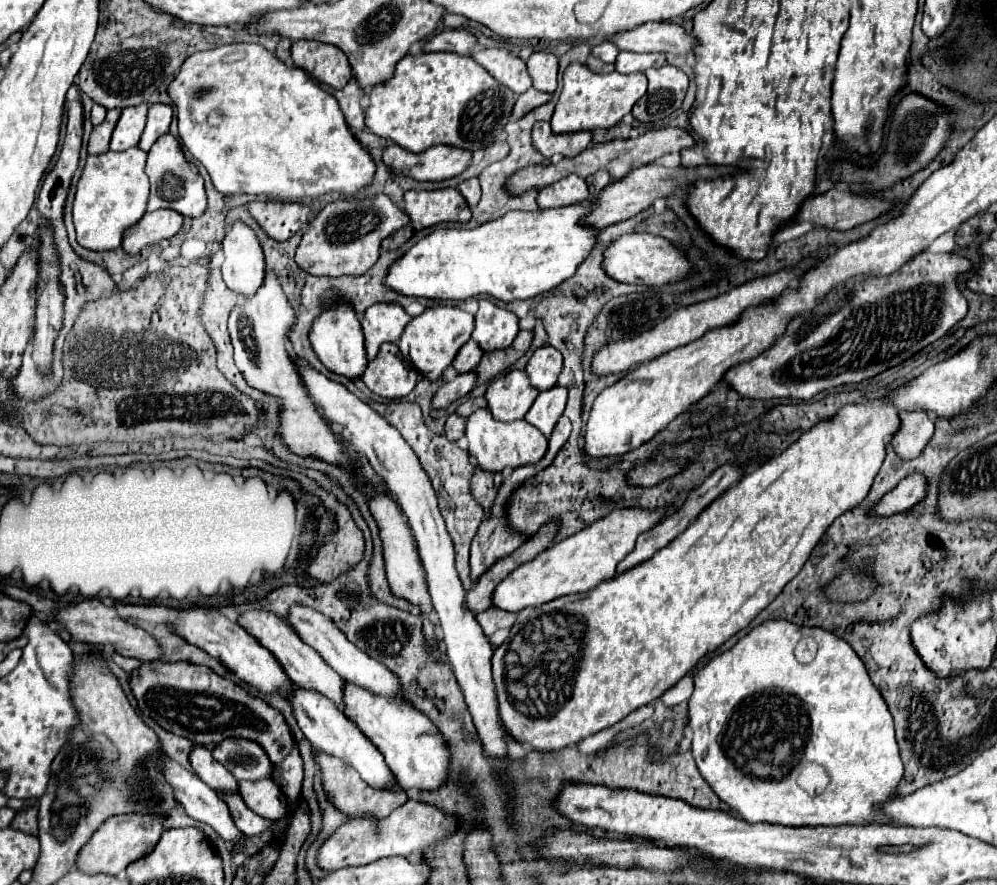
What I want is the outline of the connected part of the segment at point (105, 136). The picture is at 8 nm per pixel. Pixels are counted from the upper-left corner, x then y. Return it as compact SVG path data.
M109 109L107 111L107 117L101 125L97 125L91 133L91 139L89 139L89 155L101 155L105 151L109 151L109 143L111 143L111 133L117 125L117 119L119 119L121 111L119 109Z

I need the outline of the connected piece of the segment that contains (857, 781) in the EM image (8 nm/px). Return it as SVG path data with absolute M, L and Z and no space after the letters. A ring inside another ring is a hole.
M773 619L757 625L751 629L743 639L737 641L729 651L713 657L695 677L695 691L689 699L689 727L693 731L693 757L699 767L699 773L703 779L711 785L711 789L719 795L721 801L725 801L729 807L737 809L739 815L749 823L779 823L779 825L869 825L869 823L889 823L889 819L873 811L875 803L881 803L889 799L895 793L897 783L903 777L903 763L899 757L899 749L895 743L895 729L893 729L893 717L889 713L889 707L885 705L885 699L881 697L879 689L869 681L869 673L865 673L865 665L859 661L857 653L853 653L853 647L849 647L847 641L837 637L831 631L825 631L821 627L799 627L785 619ZM807 763L819 763L829 773L829 785L823 789L823 793L811 797L807 791L803 791L797 785L797 777L801 769Z

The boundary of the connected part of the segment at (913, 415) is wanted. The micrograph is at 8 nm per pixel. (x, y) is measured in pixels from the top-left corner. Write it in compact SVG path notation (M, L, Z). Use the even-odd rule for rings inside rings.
M903 411L901 429L893 435L891 445L901 459L915 459L921 455L929 439L933 437L935 425L925 411Z

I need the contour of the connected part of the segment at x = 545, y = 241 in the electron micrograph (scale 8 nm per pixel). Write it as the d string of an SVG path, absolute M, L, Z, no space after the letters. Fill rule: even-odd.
M585 201L533 213L509 211L475 229L435 229L389 267L385 285L409 297L429 299L461 301L479 293L507 303L531 299L573 277L581 261L589 257L599 231L583 221L593 207L593 201Z

